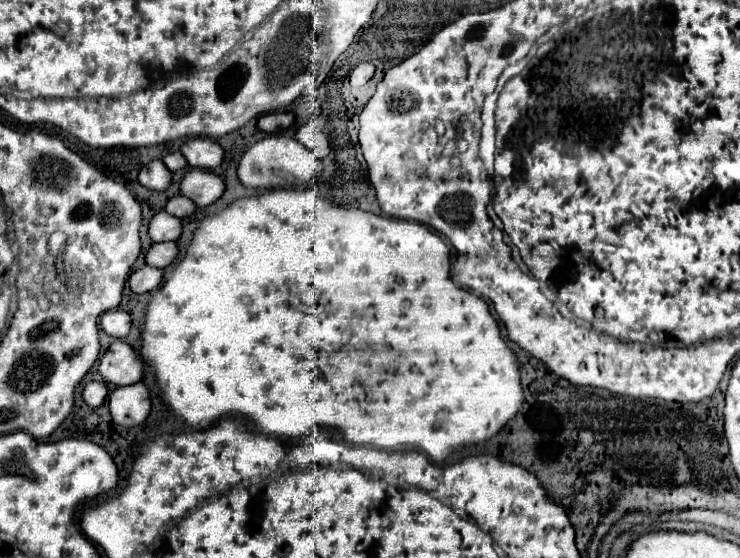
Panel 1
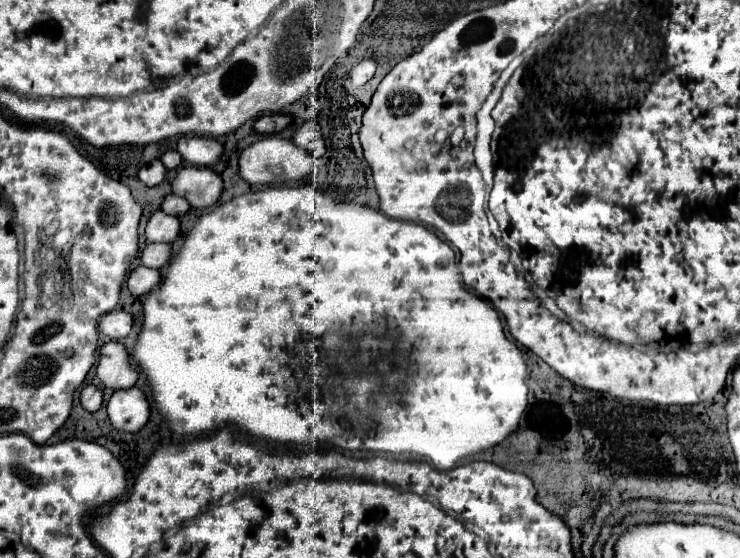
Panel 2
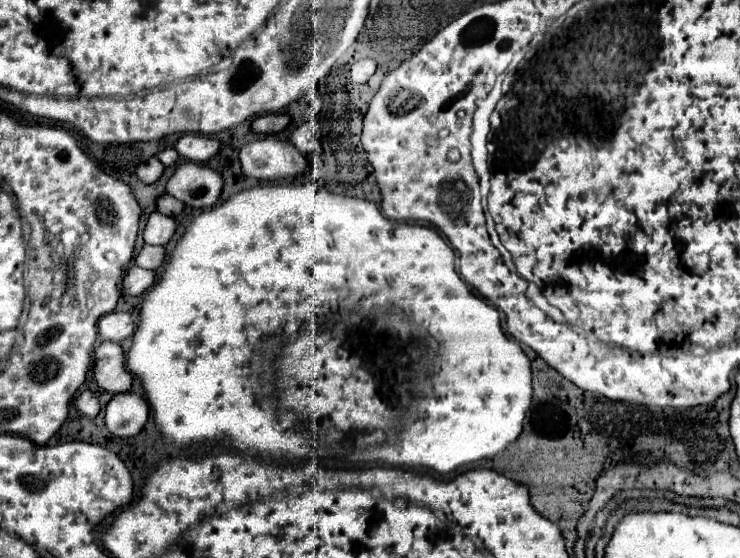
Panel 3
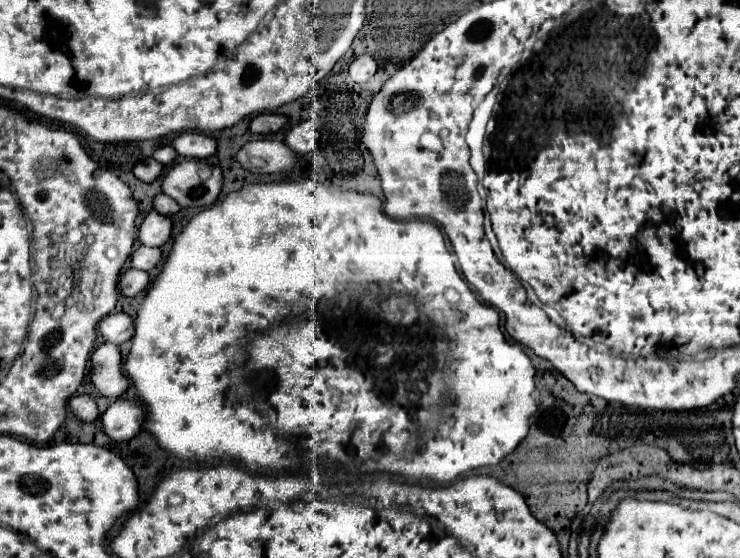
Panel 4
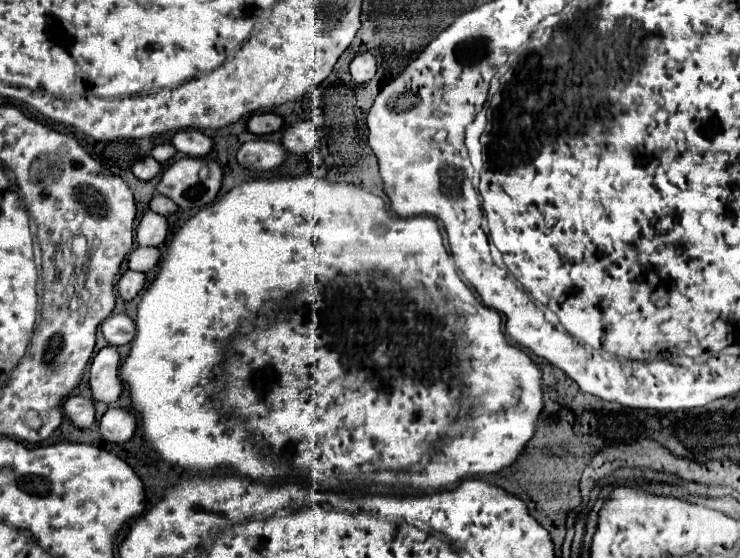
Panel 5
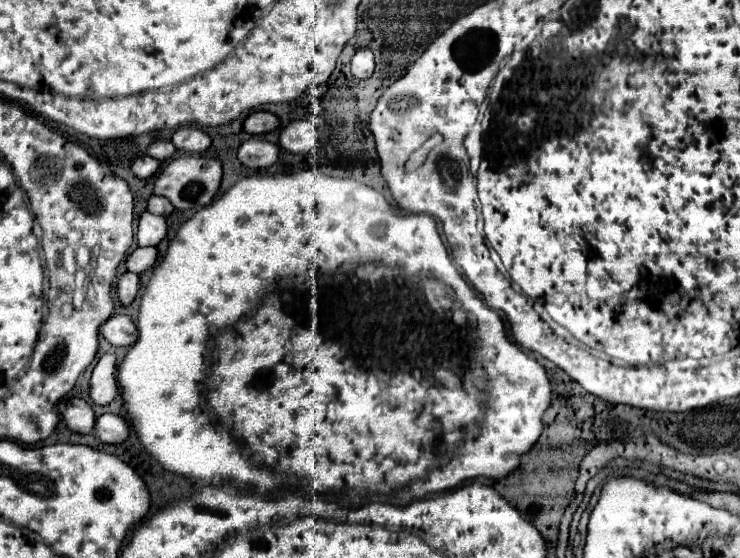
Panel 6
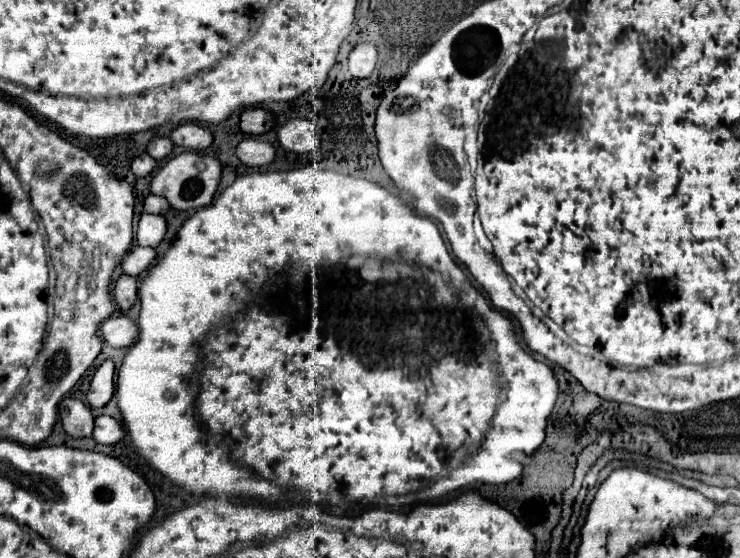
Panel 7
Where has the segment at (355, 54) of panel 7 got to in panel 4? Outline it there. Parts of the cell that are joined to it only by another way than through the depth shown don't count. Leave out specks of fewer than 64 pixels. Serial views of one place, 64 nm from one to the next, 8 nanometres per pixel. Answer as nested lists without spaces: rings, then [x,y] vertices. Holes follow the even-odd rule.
[[[362,54],[350,64],[350,78],[354,82],[366,82],[376,74],[376,70],[378,70],[376,60],[370,54]]]

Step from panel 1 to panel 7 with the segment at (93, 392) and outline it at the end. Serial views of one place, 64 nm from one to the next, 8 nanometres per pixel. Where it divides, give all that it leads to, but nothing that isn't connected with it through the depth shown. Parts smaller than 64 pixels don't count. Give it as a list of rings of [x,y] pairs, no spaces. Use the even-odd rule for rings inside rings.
[[[64,398],[60,402],[60,420],[68,436],[88,438],[94,430],[94,416],[86,404],[76,398]]]

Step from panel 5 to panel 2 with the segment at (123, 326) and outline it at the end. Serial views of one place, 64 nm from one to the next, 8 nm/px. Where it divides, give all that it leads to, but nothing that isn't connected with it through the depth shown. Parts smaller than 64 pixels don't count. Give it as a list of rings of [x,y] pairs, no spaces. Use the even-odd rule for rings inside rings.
[[[122,310],[108,312],[100,318],[98,330],[102,334],[106,334],[110,340],[122,340],[132,330],[132,316],[128,312],[122,312]]]

